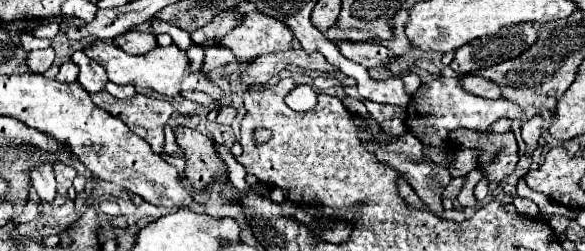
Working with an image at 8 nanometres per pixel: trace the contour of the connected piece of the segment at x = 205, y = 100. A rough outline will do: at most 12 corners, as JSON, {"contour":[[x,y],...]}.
{"contour":[[182,91],[184,99],[210,109],[221,109],[209,95],[199,91]]}

